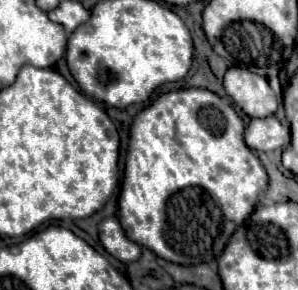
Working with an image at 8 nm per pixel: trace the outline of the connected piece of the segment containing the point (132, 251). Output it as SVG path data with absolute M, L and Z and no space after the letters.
M111 216L99 224L99 240L111 256L115 256L117 260L121 260L125 264L133 262L141 256L141 248L125 236L125 232L115 216Z

